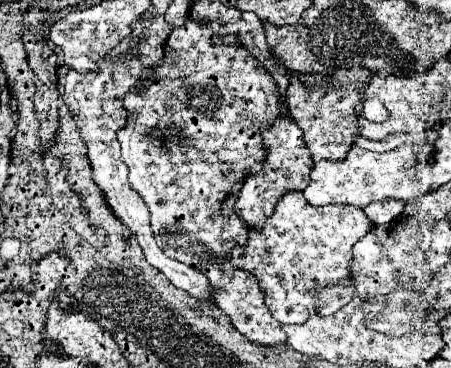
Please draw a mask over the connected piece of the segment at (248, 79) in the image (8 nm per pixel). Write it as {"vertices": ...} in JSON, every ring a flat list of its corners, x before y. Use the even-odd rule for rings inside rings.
{"vertices":[[187,18,185,26,173,30,167,38,169,54,160,66,151,66,154,70,154,82,170,78,179,80,181,86,169,90,169,98,163,104,145,104,145,94,131,90,125,100,125,108,133,112,131,124,125,130,119,130,119,144,123,160,129,168,131,186,143,196,151,212,151,228,157,240,157,246,169,256,175,258,199,272,203,272,219,292,215,292,217,306,231,318,233,326,253,344,261,346,281,346,287,342,283,324,273,318,273,310,265,302,265,290,259,286,259,280,251,272,239,272,227,264,227,252,233,244,243,244,247,226,231,214,231,206,243,180,247,178,245,170,251,164,263,162,267,152,259,136,259,124,269,124,273,112,279,112,279,96,275,92,275,80,267,76,259,60,249,56,245,48,235,44,231,36,217,38,203,22],[159,126,161,132,155,140,147,140,147,130],[175,134,187,134,187,146,175,144]]}

